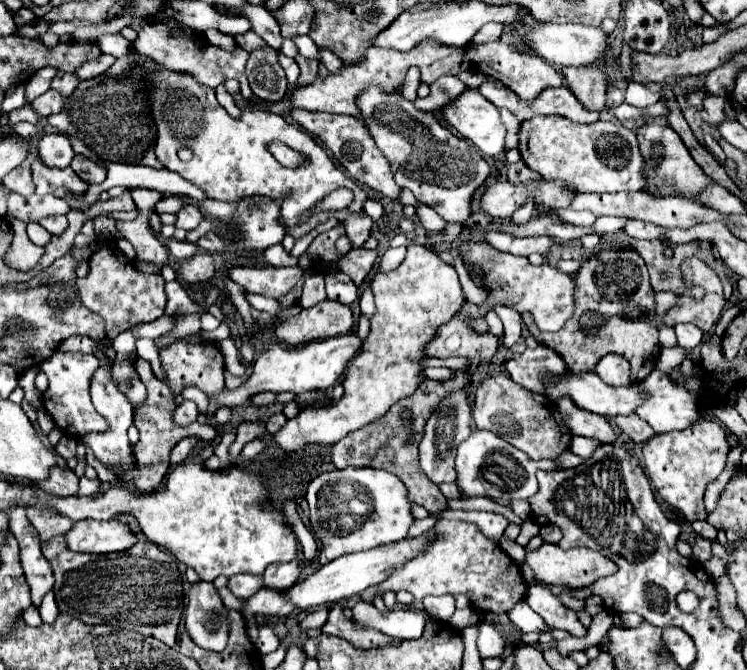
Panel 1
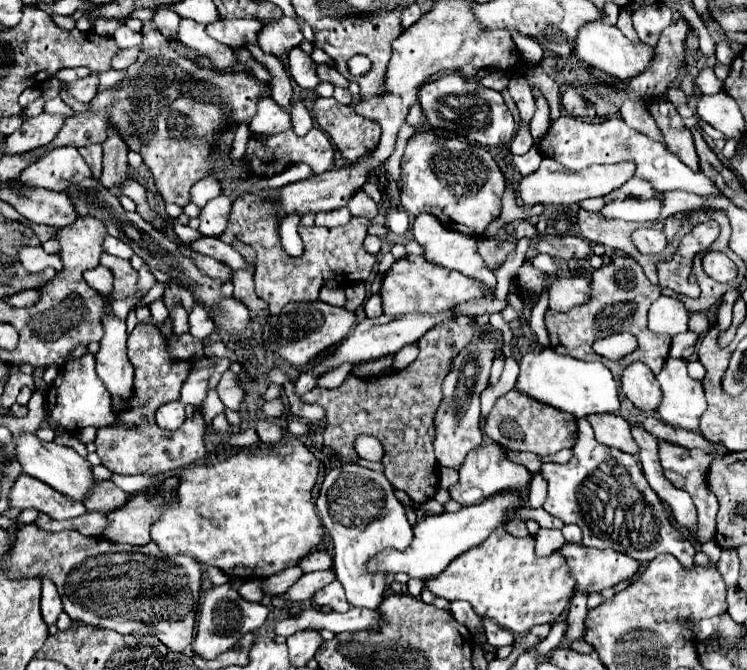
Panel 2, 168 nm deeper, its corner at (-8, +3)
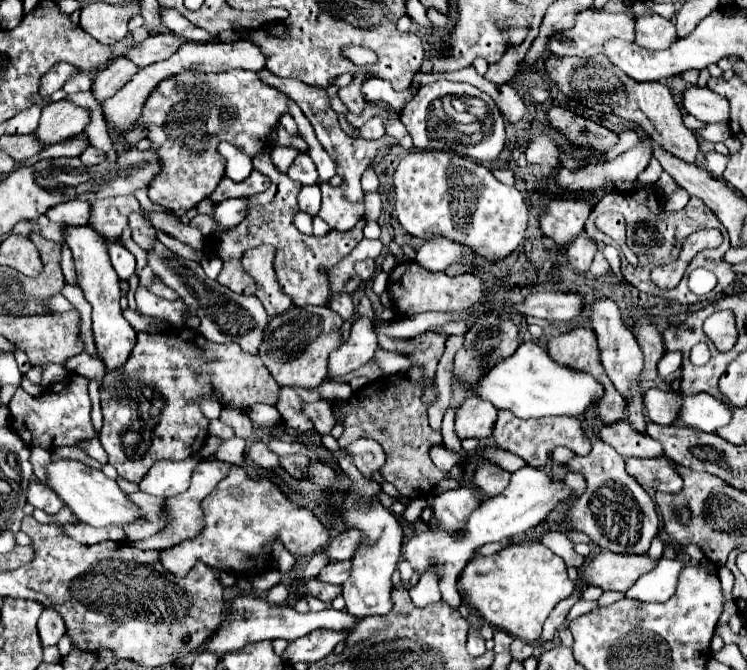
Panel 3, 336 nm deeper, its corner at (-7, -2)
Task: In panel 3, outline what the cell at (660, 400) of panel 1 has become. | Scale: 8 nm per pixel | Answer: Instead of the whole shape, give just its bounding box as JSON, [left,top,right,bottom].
[678,392,730,432]

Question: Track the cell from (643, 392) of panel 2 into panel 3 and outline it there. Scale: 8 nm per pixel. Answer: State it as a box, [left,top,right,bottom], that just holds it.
[642,388,682,424]

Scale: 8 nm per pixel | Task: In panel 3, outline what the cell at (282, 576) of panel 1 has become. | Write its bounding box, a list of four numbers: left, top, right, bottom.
[324,530,360,562]

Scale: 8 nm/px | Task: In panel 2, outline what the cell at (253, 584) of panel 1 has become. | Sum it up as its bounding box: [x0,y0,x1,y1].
[263,566,303,597]

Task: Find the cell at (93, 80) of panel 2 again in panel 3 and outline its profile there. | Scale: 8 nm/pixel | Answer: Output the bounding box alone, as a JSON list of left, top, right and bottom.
[92,56,138,102]

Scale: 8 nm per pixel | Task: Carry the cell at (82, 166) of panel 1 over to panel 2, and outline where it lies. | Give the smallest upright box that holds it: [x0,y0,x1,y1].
[79,145,103,179]

